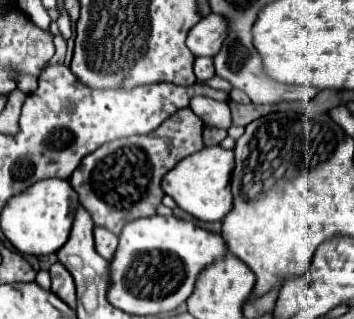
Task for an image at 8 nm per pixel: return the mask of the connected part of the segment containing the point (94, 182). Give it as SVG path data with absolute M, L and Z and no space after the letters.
M181 108L169 116L157 130L145 136L119 138L103 144L81 164L77 172L69 178L73 190L79 194L81 206L91 214L95 226L109 228L113 234L121 234L127 222L157 214L157 206L163 200L161 180L175 168L183 158L205 148L203 144L203 120L191 112L191 108Z

